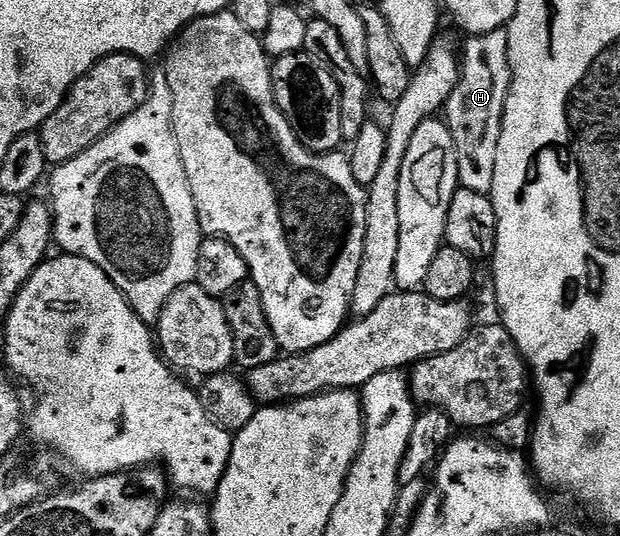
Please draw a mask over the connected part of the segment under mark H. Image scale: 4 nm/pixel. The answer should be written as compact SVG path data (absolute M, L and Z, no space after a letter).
M499 28L493 32L484 32L481 36L469 35L468 41L465 42L464 48L462 44L462 63L460 65L460 77L458 82L454 86L454 90L450 94L446 105L446 123L450 134L452 135L452 141L456 147L456 157L458 158L458 174L460 175L460 187L466 190L474 190L475 192L483 192L485 194L491 193L494 186L494 162L498 162L498 138L502 134L502 118L504 117L504 111L506 110L506 98L508 97L508 91L512 85L512 71L510 70L510 62L508 61L508 33L504 28Z

